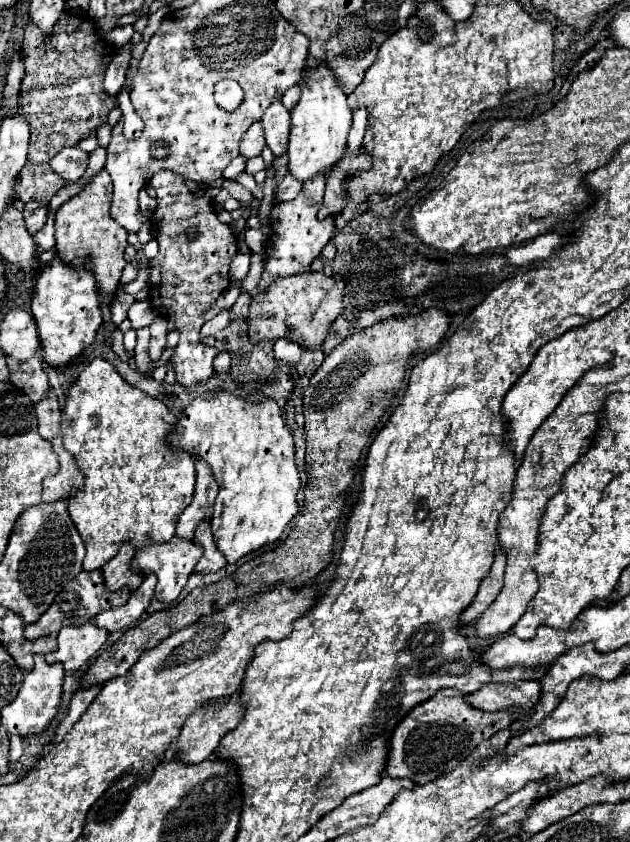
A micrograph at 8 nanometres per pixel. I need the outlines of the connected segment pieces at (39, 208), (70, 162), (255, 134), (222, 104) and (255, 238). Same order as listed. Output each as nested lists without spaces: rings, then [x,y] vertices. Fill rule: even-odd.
[[[26,203],[26,209],[24,209],[24,223],[26,223],[28,233],[34,235],[38,229],[42,229],[42,225],[46,223],[46,217],[48,217],[46,205]]]
[[[66,147],[50,161],[50,167],[64,181],[78,181],[88,167],[88,153],[80,147]]]
[[[254,123],[248,131],[246,131],[246,137],[242,139],[242,145],[240,145],[240,153],[250,159],[254,155],[260,155],[262,147],[264,147],[264,133],[262,133],[262,123]]]
[[[222,79],[222,81],[216,83],[214,99],[216,99],[220,109],[232,111],[232,109],[236,109],[242,103],[244,91],[242,91],[242,87],[234,79]]]
[[[247,227],[244,234],[244,241],[249,246],[252,253],[265,253],[265,238],[264,234],[257,229]]]

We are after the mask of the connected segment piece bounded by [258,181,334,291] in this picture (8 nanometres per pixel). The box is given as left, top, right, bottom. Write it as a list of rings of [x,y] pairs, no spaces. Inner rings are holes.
[[[306,181],[302,185],[302,191],[298,193],[296,199],[292,201],[282,201],[276,203],[270,211],[270,225],[272,225],[272,237],[266,245],[266,269],[262,273],[258,291],[266,289],[266,285],[272,283],[272,279],[276,277],[288,277],[294,273],[302,273],[322,251],[322,247],[332,239],[334,235],[334,217],[326,217],[326,219],[318,219],[318,209],[320,203],[312,201],[308,203],[306,199]]]

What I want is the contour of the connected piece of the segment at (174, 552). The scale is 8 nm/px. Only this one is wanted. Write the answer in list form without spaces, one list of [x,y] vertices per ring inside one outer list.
[[[172,537],[166,543],[154,543],[152,539],[146,541],[144,547],[140,547],[134,555],[134,569],[142,569],[142,573],[156,573],[158,575],[158,585],[156,585],[156,593],[154,597],[158,601],[164,603],[172,603],[174,599],[178,599],[182,587],[188,581],[188,575],[194,571],[198,557],[202,557],[202,545],[182,539],[182,537]]]

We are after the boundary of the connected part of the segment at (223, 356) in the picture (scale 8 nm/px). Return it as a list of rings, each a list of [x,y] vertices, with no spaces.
[[[220,351],[214,359],[214,371],[216,373],[226,373],[230,371],[230,355],[226,351]]]

